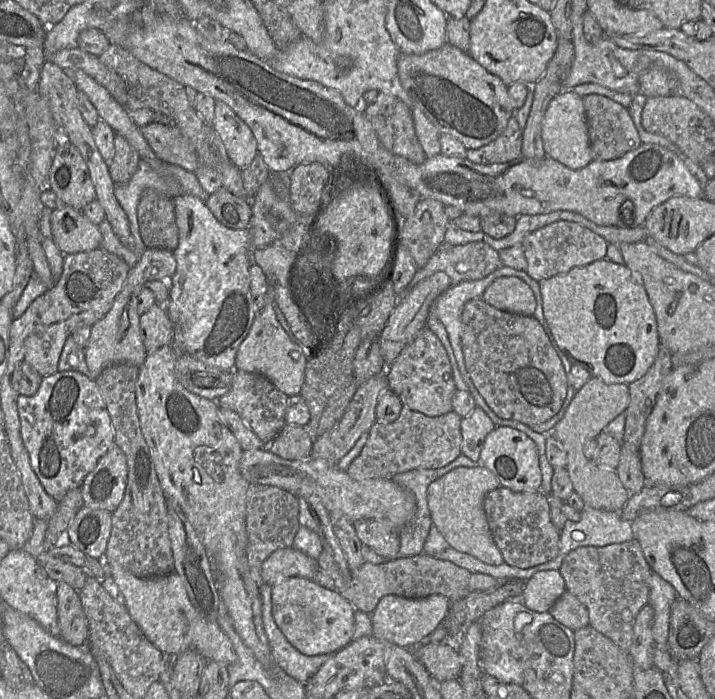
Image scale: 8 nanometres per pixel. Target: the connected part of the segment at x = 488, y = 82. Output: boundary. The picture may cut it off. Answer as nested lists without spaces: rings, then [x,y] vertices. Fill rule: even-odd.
[[[449,43],[423,54],[400,54],[397,69],[413,104],[422,110],[440,135],[456,138],[467,150],[494,141],[516,112],[501,79]]]

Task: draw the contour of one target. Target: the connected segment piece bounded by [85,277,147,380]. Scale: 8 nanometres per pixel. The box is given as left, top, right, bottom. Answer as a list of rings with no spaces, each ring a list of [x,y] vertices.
[[[127,277],[111,309],[91,328],[91,335],[85,347],[85,359],[90,378],[94,380],[110,365],[128,363],[139,368],[146,359],[147,352],[140,334],[140,315],[137,312],[137,297],[145,284],[132,281],[132,277]]]

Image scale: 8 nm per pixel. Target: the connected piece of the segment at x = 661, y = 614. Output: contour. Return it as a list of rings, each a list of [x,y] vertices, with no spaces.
[[[654,571],[649,579],[649,589],[648,604],[654,610],[653,639],[657,648],[667,651],[671,606],[677,598],[677,593],[669,582]]]

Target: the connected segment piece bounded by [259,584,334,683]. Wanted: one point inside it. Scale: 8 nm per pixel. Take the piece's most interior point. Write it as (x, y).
(300, 667)

